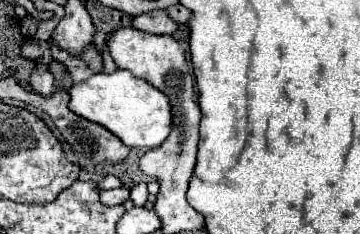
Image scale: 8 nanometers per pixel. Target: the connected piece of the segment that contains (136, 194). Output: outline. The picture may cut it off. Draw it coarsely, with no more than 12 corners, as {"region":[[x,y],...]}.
{"region":[[138,183],[130,189],[130,199],[136,207],[148,201],[146,183]]}

